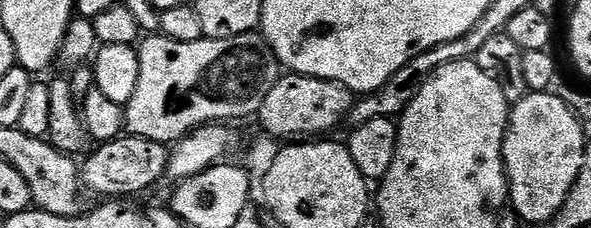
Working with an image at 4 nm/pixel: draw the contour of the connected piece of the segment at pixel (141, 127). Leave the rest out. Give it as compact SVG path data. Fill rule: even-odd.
M259 31L229 39L204 37L193 43L177 43L162 35L147 35L142 38L138 51L141 75L137 78L133 99L125 106L125 129L132 137L153 139L166 146L201 125L231 123L234 117L258 114L261 103L265 103L265 95L269 95L269 87L273 87L281 76L279 60Z

